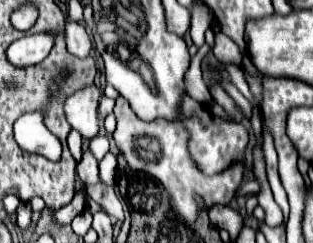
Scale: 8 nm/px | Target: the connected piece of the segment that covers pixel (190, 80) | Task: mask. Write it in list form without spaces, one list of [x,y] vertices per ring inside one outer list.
[[[208,44],[199,48],[198,53],[191,58],[188,70],[185,73],[184,82],[187,93],[200,103],[209,103],[212,96],[202,77],[202,61],[212,50]]]

